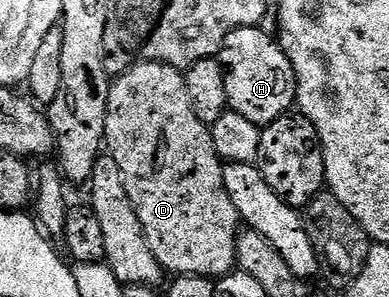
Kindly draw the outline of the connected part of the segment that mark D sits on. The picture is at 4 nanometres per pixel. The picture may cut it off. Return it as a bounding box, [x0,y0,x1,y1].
[103,62,241,279]

